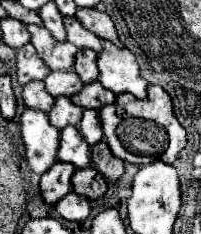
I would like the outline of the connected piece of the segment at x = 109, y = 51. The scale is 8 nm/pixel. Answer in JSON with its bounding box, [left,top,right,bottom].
[97,42,147,98]

